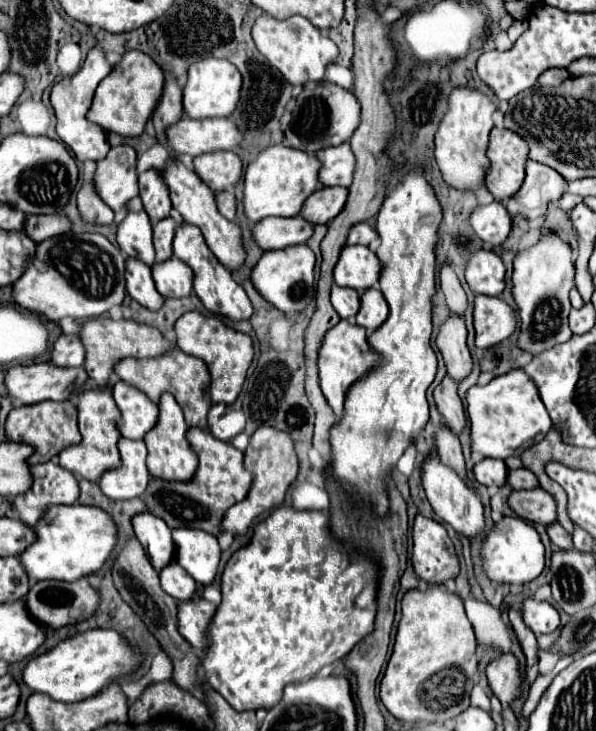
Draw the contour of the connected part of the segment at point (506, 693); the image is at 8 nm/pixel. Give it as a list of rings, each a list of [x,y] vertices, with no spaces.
[[[501,654],[487,664],[487,680],[493,694],[501,700],[501,704],[509,704],[519,696],[519,664],[513,654]]]

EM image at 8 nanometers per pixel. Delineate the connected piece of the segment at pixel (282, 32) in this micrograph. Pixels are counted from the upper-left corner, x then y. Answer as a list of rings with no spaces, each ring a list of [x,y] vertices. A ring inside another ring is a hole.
[[[263,14],[253,24],[253,40],[257,50],[269,60],[269,64],[275,66],[293,86],[307,82],[321,82],[325,66],[337,58],[337,44],[303,16],[277,20],[269,14]]]

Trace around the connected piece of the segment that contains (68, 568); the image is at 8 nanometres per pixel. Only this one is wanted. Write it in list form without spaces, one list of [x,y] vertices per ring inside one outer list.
[[[71,504],[71,506],[49,506],[33,528],[35,542],[29,544],[19,560],[33,580],[65,580],[75,582],[83,576],[97,572],[117,542],[115,522],[107,512],[95,506]]]

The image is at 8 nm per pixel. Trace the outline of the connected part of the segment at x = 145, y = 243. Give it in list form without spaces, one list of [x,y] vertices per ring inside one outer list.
[[[145,210],[129,212],[125,216],[125,220],[117,226],[117,244],[127,256],[141,258],[149,266],[155,262],[153,232]]]

